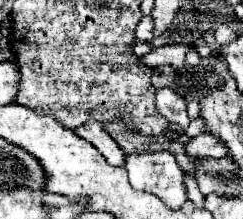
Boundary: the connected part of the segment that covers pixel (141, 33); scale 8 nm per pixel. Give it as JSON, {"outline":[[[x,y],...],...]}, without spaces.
{"outline":[[[142,16],[140,24],[136,26],[136,38],[142,42],[148,42],[154,38],[154,20],[152,16]]]}

